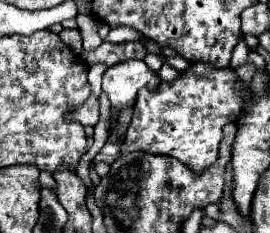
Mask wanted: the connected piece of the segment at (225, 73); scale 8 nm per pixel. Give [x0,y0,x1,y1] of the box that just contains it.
[120,63,243,173]

